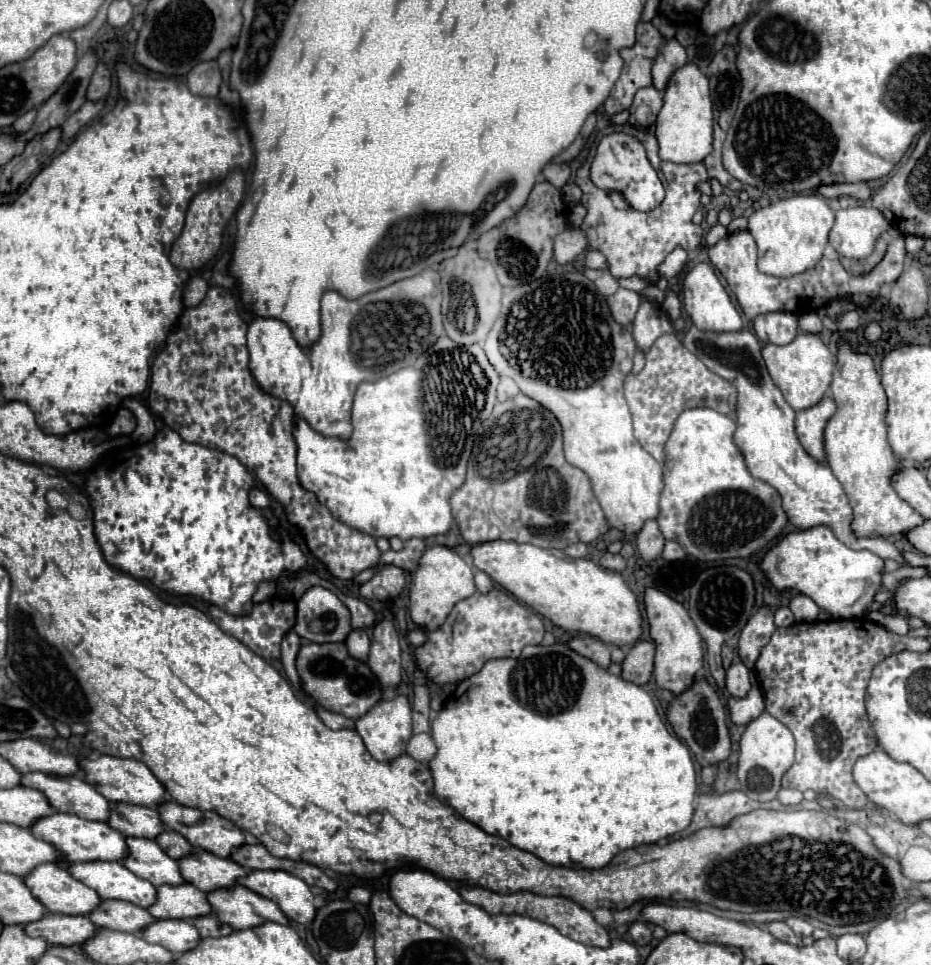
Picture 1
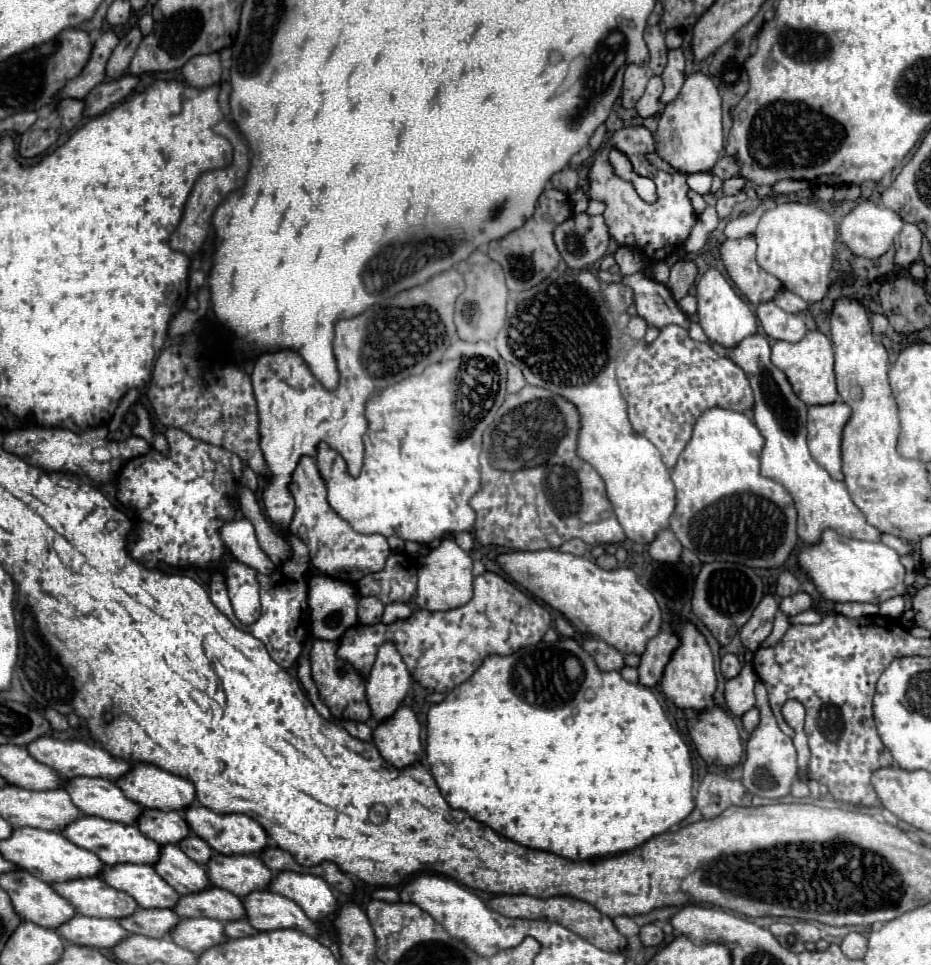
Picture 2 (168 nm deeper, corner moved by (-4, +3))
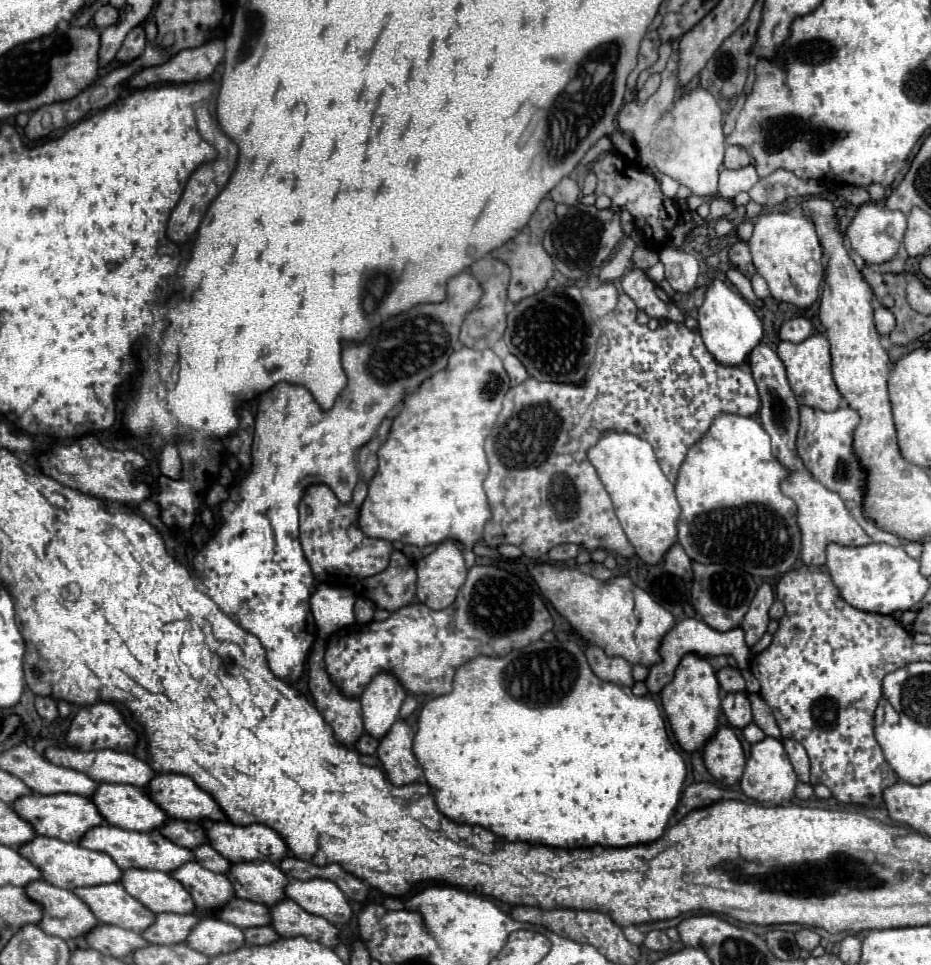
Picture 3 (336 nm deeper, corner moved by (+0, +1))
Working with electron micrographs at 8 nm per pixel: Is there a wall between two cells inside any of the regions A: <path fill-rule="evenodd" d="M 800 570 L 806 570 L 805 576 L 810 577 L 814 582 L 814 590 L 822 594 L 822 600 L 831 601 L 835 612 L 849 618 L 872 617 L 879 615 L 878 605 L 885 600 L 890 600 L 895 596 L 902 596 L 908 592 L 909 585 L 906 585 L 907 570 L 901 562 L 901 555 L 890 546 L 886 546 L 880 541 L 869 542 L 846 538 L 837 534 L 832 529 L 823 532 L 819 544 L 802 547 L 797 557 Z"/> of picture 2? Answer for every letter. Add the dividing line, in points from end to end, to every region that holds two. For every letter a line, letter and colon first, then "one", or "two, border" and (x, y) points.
A: two, border (833, 605), (836, 602), (848, 601), (870, 602), (877, 605)

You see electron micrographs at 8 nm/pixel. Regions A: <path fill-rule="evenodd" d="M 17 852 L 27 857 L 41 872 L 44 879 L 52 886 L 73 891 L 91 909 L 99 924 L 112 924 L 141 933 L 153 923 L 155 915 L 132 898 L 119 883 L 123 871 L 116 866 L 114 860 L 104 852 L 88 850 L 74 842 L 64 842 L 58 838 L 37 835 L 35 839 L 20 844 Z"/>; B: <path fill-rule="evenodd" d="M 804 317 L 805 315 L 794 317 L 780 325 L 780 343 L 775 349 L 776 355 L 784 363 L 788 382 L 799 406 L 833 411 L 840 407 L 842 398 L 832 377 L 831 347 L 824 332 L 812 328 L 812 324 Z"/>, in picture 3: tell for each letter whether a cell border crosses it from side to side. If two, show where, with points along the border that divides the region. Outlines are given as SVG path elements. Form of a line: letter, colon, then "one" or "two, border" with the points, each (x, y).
A: two, border (118, 882), (78, 886), (73, 891)
B: two, border (817, 331), (812, 332), (796, 343), (780, 341)

